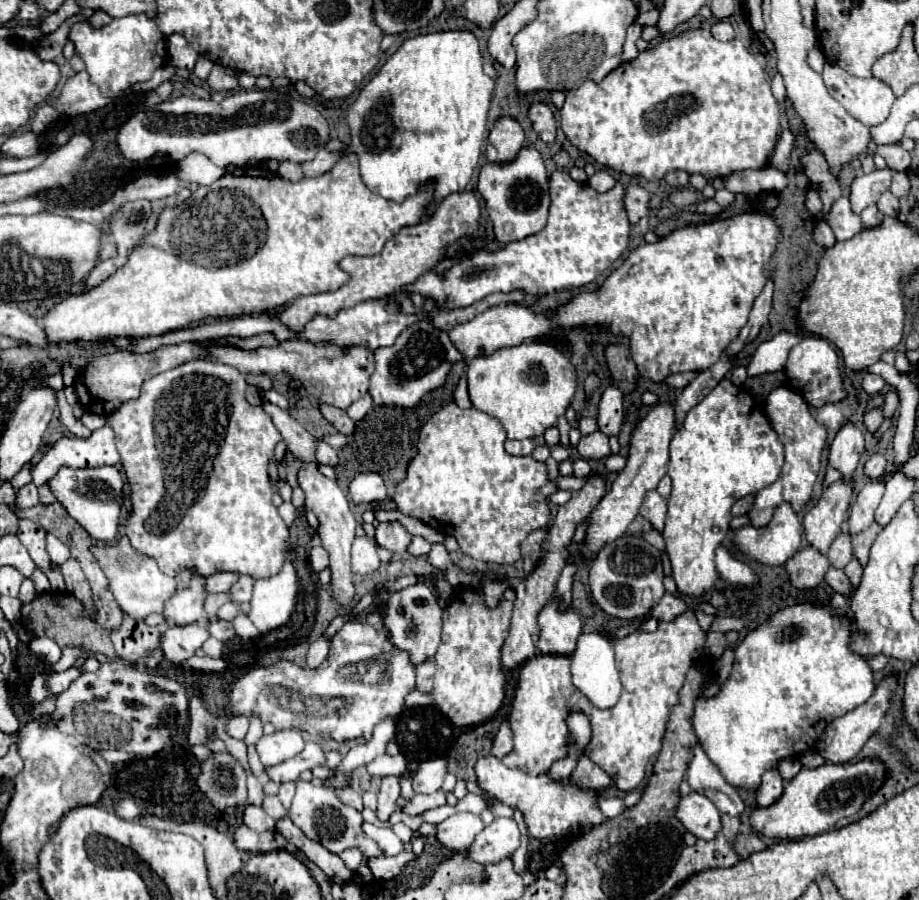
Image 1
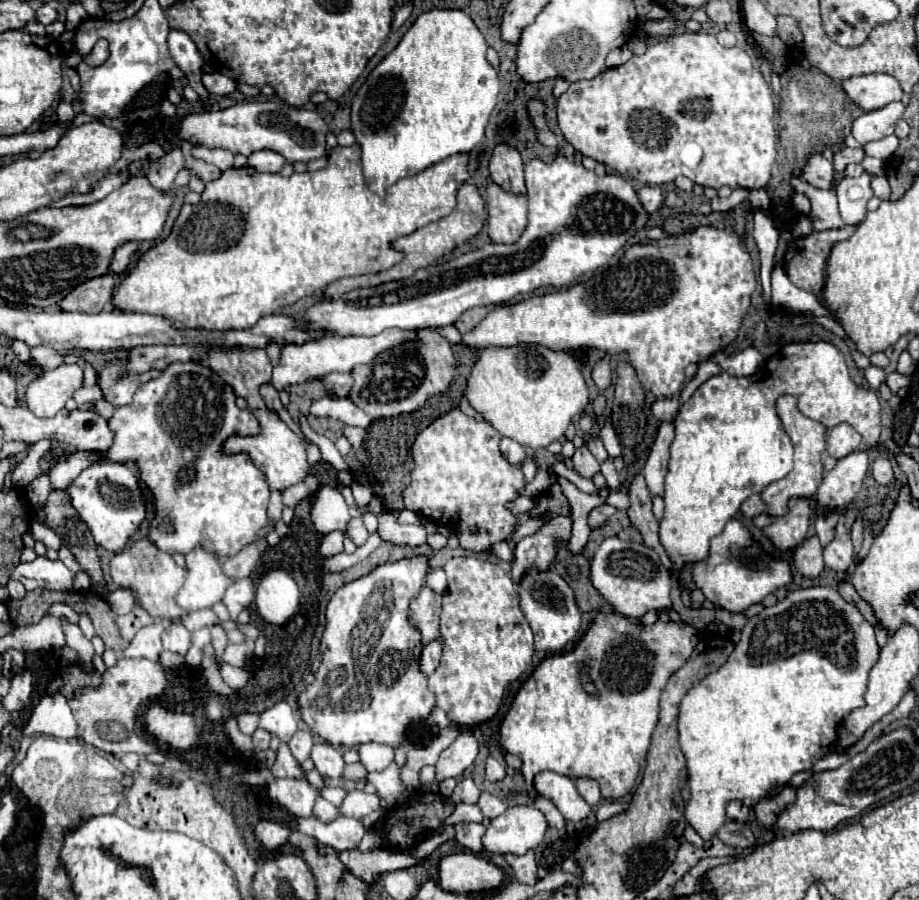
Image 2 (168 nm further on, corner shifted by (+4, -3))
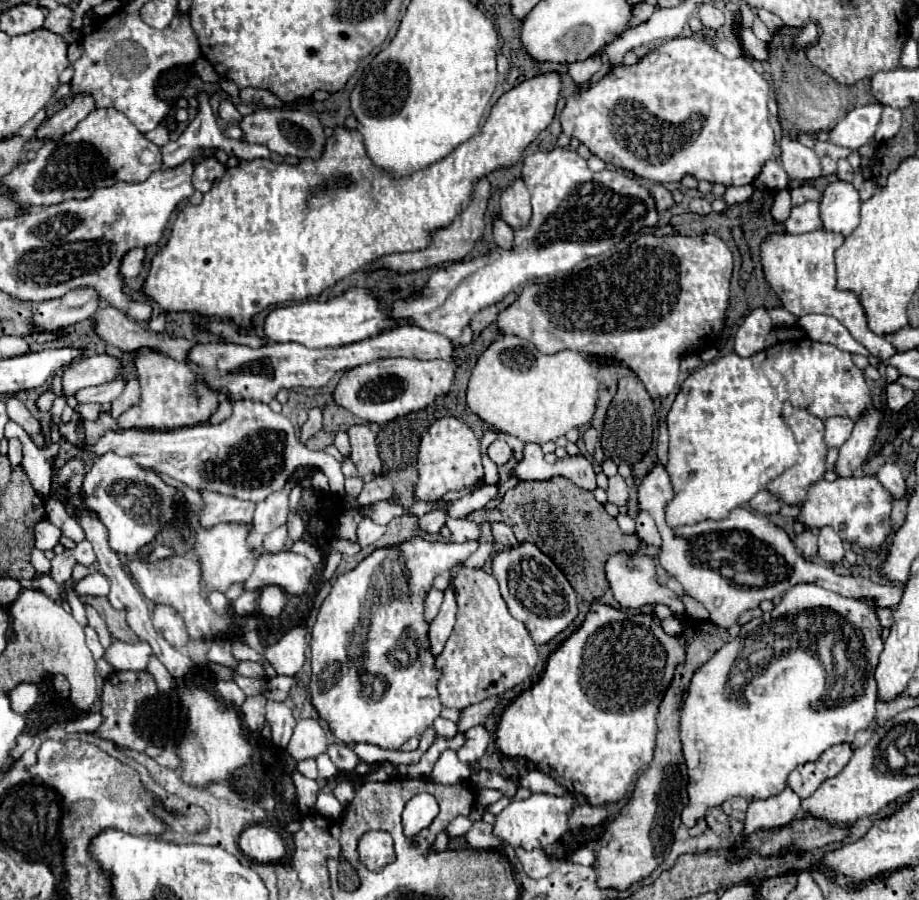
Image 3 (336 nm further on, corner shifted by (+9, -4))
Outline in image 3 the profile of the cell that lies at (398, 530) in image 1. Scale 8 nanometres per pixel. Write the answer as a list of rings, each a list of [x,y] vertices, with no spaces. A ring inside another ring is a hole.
[[[435,507],[433,511],[429,511],[427,515],[421,517],[419,525],[421,525],[421,529],[425,529],[427,533],[439,533],[441,527],[447,523],[447,519],[449,519],[447,509],[445,509],[445,507]]]

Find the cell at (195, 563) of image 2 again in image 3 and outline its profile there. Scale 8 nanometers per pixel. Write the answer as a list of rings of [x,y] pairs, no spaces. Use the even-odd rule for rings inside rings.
[[[219,523],[215,527],[199,527],[197,537],[195,537],[195,551],[197,551],[197,561],[201,567],[201,577],[203,577],[203,587],[207,591],[219,589],[227,591],[229,585],[245,581],[247,575],[251,575],[255,567],[255,559],[261,555],[259,551],[251,549],[247,545],[247,535],[251,531],[249,523]]]

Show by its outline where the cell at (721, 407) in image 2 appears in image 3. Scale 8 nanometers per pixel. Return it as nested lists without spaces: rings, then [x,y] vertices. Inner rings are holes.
[[[799,339],[799,341],[787,341],[787,343],[777,343],[769,349],[763,349],[751,357],[739,357],[737,353],[729,353],[729,355],[723,355],[715,361],[709,361],[705,363],[705,367],[701,369],[695,369],[683,383],[681,383],[681,389],[673,401],[673,407],[671,411],[667,413],[667,429],[669,429],[669,463],[667,463],[667,473],[671,477],[671,483],[673,483],[673,489],[675,489],[675,499],[667,505],[665,509],[665,515],[667,515],[667,525],[675,527],[675,525],[693,525],[693,523],[699,523],[699,521],[705,521],[705,519],[725,519],[731,509],[735,507],[741,507],[741,505],[747,505],[771,479],[779,477],[785,469],[789,469],[795,459],[797,459],[797,443],[795,443],[795,437],[793,433],[789,431],[789,427],[785,425],[783,421],[783,401],[791,401],[793,407],[801,407],[801,409],[809,409],[815,417],[819,419],[827,419],[831,415],[849,415],[855,411],[855,419],[859,419],[859,415],[871,405],[871,395],[869,395],[869,385],[863,377],[863,371],[859,367],[853,365],[851,361],[851,353],[847,351],[841,351],[837,349],[835,345],[829,345],[829,343],[817,343],[817,341],[811,341],[811,339]],[[843,385],[845,385],[845,403],[843,399],[831,399],[831,395],[841,395],[843,393]]]

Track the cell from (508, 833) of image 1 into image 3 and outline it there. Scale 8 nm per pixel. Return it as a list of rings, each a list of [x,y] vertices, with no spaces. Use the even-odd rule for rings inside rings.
[[[531,793],[527,799],[517,801],[513,799],[509,807],[505,807],[495,821],[495,835],[501,837],[505,843],[523,849],[539,849],[553,845],[567,829],[569,829],[569,815],[575,807],[577,797],[573,793],[565,795],[551,795],[551,793]]]

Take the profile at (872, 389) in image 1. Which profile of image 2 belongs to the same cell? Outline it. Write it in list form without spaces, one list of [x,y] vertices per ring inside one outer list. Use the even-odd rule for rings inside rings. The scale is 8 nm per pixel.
[[[878,366],[866,368],[864,370],[864,376],[866,376],[866,380],[868,380],[868,384],[870,384],[872,390],[878,390],[878,386],[884,382],[884,370],[878,368]]]

